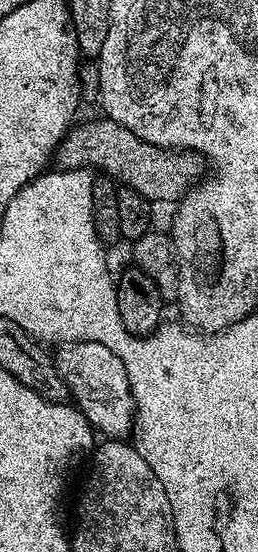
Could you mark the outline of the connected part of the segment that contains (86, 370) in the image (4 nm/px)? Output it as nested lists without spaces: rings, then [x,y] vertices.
[[[96,341],[63,343],[57,348],[54,363],[66,383],[73,406],[84,413],[99,436],[125,440],[133,432],[134,398],[128,381],[128,369],[124,369],[124,361],[120,361],[108,345],[100,345]]]

